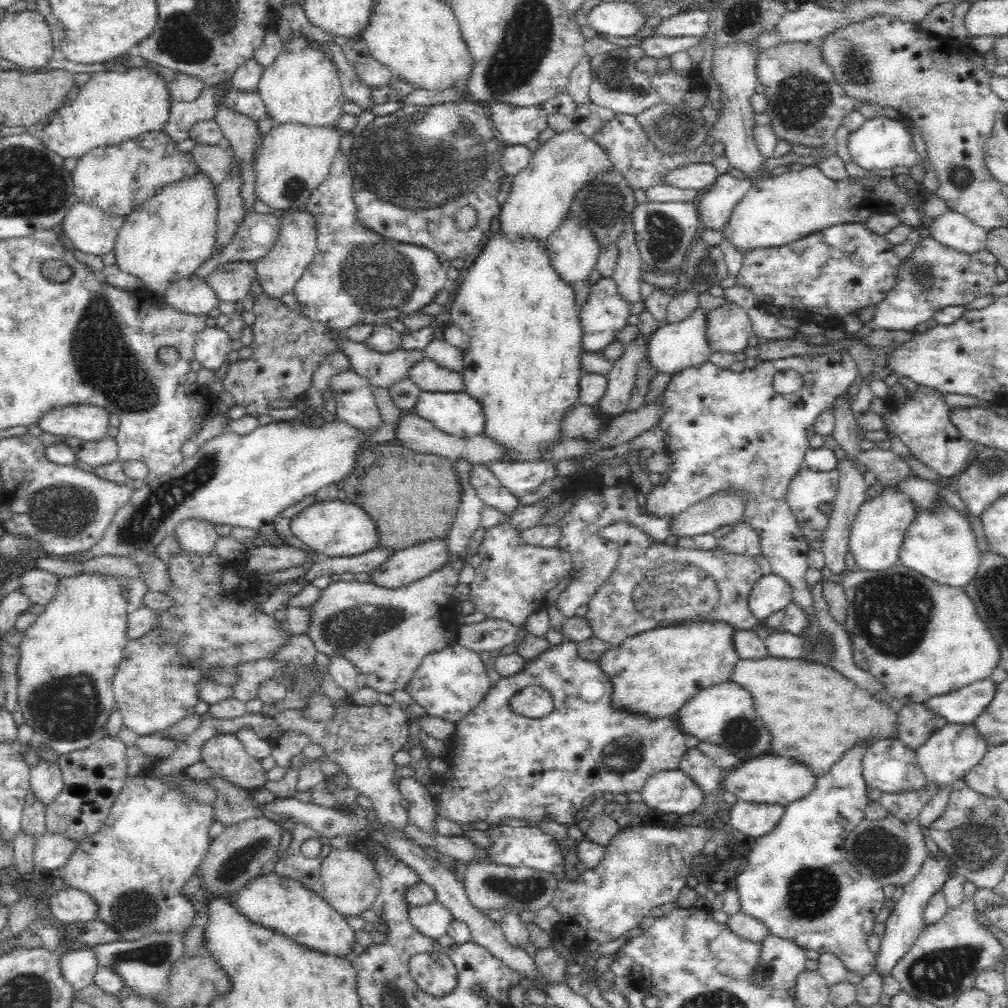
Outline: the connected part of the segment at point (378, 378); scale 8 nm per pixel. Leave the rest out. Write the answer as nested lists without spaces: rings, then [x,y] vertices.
[[[339,331],[339,348],[348,356],[351,368],[368,379],[372,387],[389,388],[404,380],[416,362],[421,362],[424,352],[420,350],[397,349],[390,353],[380,353],[368,348],[363,342],[350,340],[344,331]]]

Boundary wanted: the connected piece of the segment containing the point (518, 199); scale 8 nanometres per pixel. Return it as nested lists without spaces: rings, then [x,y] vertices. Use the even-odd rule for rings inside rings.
[[[578,132],[555,134],[531,154],[531,160],[524,170],[508,178],[510,194],[495,218],[499,223],[498,233],[504,237],[522,237],[545,243],[567,218],[574,194],[594,176],[612,168],[608,154],[592,137],[587,138]]]

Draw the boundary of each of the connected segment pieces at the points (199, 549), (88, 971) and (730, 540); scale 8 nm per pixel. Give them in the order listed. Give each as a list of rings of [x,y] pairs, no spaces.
[[[188,519],[177,526],[174,537],[185,554],[208,555],[215,551],[218,535],[212,523]]]
[[[77,946],[62,952],[62,956],[58,958],[58,967],[60,976],[66,979],[74,991],[78,991],[93,984],[98,963],[92,949]]]
[[[743,520],[734,523],[726,536],[717,539],[717,546],[726,553],[746,554],[755,558],[761,555],[760,535]]]

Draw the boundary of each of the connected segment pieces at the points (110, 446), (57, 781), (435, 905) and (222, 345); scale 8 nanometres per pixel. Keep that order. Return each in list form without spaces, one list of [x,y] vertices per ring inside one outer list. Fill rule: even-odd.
[[[110,434],[99,441],[81,441],[74,437],[66,437],[65,443],[76,451],[78,465],[89,470],[107,465],[118,458],[117,440]]]
[[[40,760],[35,767],[31,767],[29,785],[34,797],[49,805],[64,788],[59,763]]]
[[[437,900],[422,906],[410,907],[408,910],[408,921],[412,923],[412,927],[418,933],[434,940],[446,934],[446,926],[452,918],[450,911]]]
[[[206,327],[197,334],[193,350],[195,360],[202,365],[202,368],[216,370],[216,368],[220,368],[220,364],[227,360],[228,353],[232,351],[232,339],[226,335],[226,331],[223,328]]]

